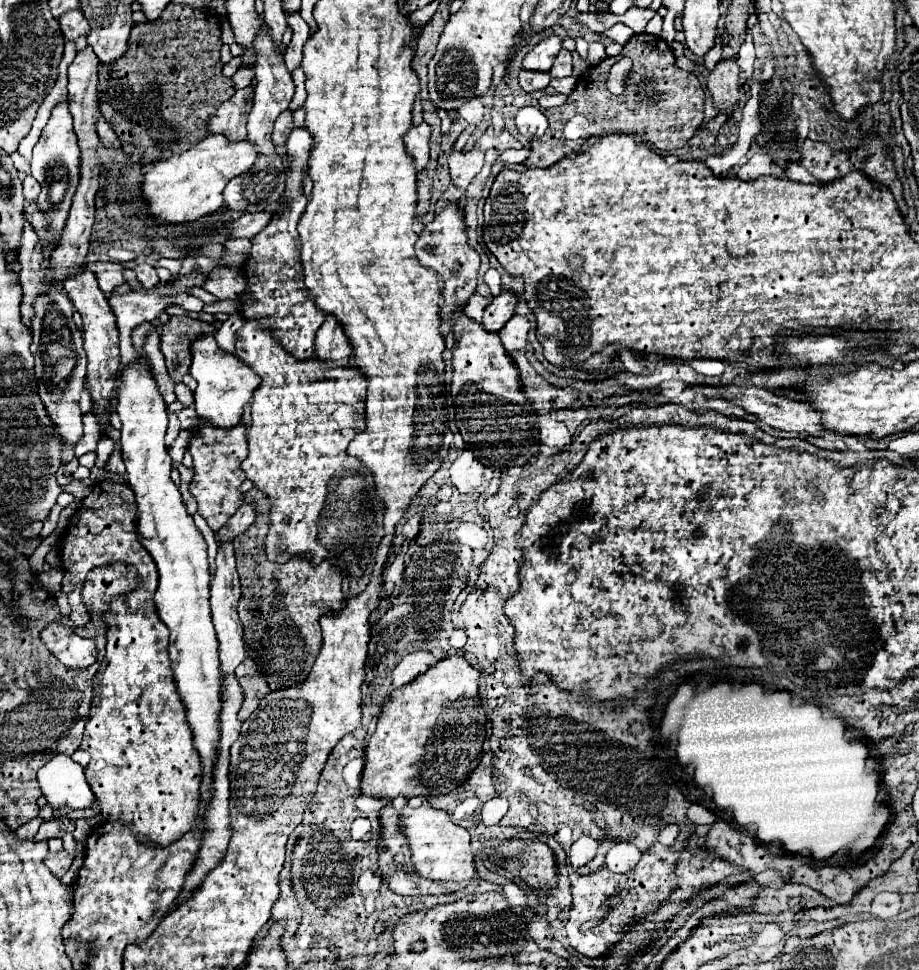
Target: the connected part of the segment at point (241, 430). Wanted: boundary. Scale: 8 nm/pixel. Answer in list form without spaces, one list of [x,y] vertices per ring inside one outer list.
[[[201,420],[201,434],[191,438],[189,452],[193,456],[193,470],[195,470],[189,490],[197,500],[199,514],[207,520],[211,530],[217,532],[229,520],[229,516],[243,504],[243,492],[239,490],[239,486],[247,478],[241,468],[241,462],[247,458],[245,426],[237,424],[235,428],[219,430]]]

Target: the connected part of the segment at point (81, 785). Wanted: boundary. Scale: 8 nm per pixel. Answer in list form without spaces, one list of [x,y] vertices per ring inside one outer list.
[[[55,754],[43,768],[37,772],[41,792],[53,808],[69,806],[73,810],[87,808],[95,800],[83,766],[73,762],[67,754]]]

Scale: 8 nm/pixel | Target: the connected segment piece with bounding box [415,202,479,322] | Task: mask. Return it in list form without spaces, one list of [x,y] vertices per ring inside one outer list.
[[[447,202],[435,214],[435,218],[429,224],[425,224],[423,232],[419,234],[419,238],[415,242],[415,254],[417,254],[419,262],[425,268],[433,268],[445,284],[445,288],[443,288],[445,306],[441,308],[441,318],[445,322],[449,318],[449,314],[455,308],[465,306],[469,296],[475,292],[477,270],[479,270],[479,254],[467,244],[465,216],[463,216],[463,210],[455,202]]]

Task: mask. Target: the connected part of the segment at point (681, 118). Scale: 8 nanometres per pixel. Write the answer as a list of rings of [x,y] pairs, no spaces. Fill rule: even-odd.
[[[635,34],[621,50],[617,58],[605,58],[601,64],[591,66],[577,82],[575,90],[569,94],[567,102],[559,108],[547,108],[543,114],[549,120],[549,128],[541,138],[531,140],[531,154],[525,160],[527,168],[547,168],[567,156],[567,148],[579,148],[589,136],[603,136],[611,132],[641,134],[647,142],[661,150],[683,148],[703,122],[705,92],[693,72],[683,72],[675,64],[675,56],[663,38],[653,34]],[[629,56],[633,60],[631,78],[627,76],[625,94],[613,96],[605,80],[609,78],[609,68],[619,58]],[[643,80],[653,80],[647,84]]]

